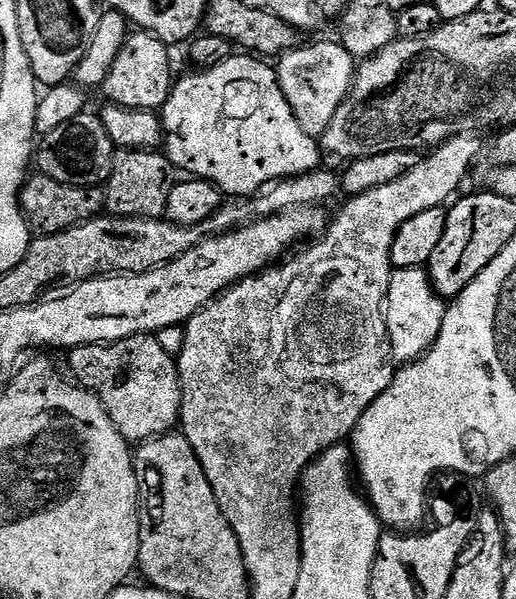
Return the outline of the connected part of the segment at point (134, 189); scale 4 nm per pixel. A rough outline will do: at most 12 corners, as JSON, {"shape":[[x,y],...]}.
{"shape":[[158,150],[115,151],[105,211],[161,220],[176,169]]}

